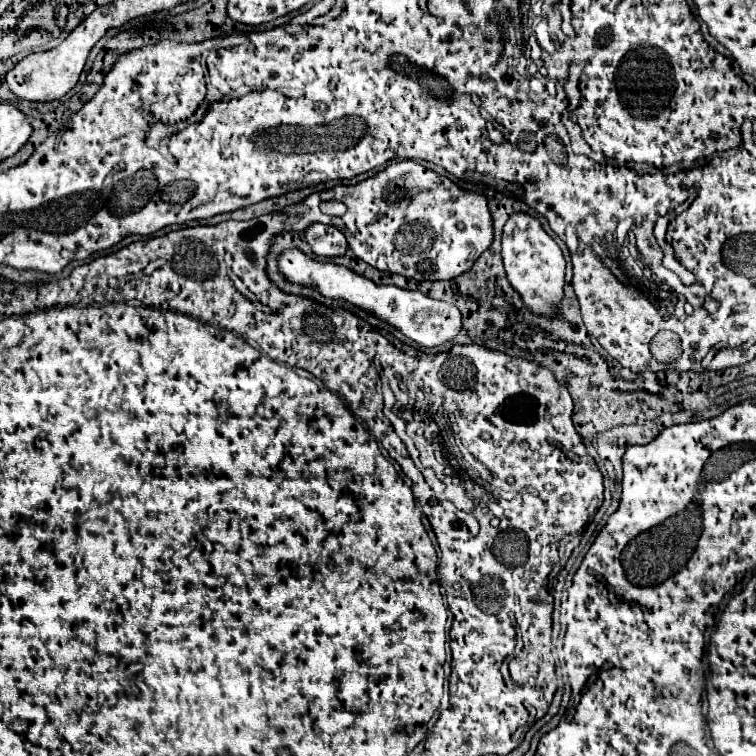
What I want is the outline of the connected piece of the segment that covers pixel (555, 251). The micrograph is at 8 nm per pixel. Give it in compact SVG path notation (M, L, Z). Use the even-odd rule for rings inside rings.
M524 212L510 216L510 220L504 224L502 234L502 262L510 286L520 294L526 308L530 308L536 316L554 320L564 298L566 262L558 244L544 232L542 224L536 218Z

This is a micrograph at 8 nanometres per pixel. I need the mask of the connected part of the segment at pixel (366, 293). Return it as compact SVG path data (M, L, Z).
M300 248L282 250L282 254L278 256L278 270L282 272L282 276L288 282L312 286L322 296L332 298L332 300L344 300L344 302L376 316L378 320L398 328L406 338L410 338L416 344L426 346L426 348L436 348L436 346L448 344L462 330L462 314L454 304L428 298L426 294L422 294L418 290L404 290L404 288L388 286L388 284L374 284L372 280L352 272L346 266L312 260Z

